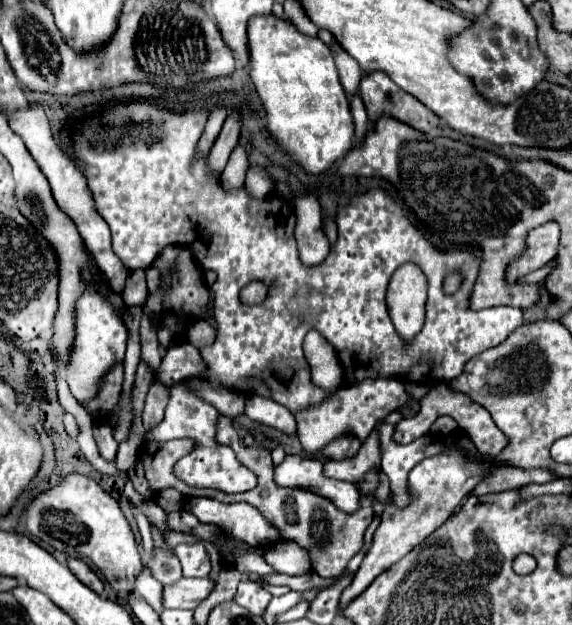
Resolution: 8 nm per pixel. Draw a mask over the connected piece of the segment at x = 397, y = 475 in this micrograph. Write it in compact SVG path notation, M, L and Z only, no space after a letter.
M383 418L377 420L375 428L379 432L381 470L389 476L393 502L399 508L405 508L411 502L411 492L407 488L407 474L409 474L409 470L417 462L421 462L423 458L445 452L445 446L441 442L431 440L429 434L425 434L425 436L421 436L421 438L409 442L409 444L399 444L399 442L393 440L395 426L387 424Z

